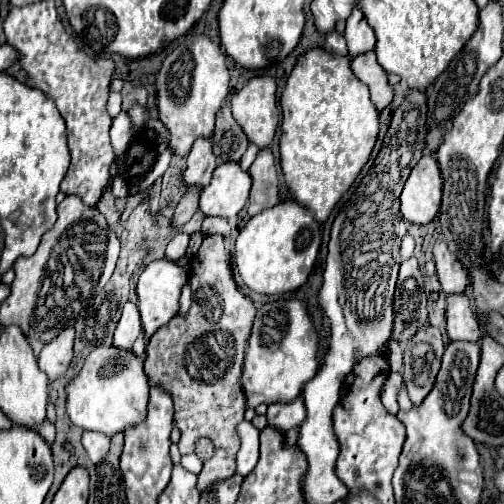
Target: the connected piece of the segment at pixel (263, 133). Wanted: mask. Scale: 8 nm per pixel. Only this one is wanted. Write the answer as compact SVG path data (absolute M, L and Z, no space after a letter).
M270 75L252 77L232 97L230 107L250 143L260 149L272 143L280 113L276 107L276 81Z

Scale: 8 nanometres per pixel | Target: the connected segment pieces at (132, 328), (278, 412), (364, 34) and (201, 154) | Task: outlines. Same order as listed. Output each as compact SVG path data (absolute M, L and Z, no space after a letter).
M126 301L124 309L122 309L122 317L118 321L118 327L114 331L114 347L120 349L130 349L136 341L136 337L142 331L142 323L140 323L140 313L134 301Z
M296 397L294 403L280 403L280 405L270 405L266 411L268 425L278 427L282 431L288 431L296 425L300 425L306 417L306 409L302 403L302 397Z
M356 5L352 15L348 17L346 21L346 43L348 43L348 53L354 57L354 55L360 55L360 53L366 53L366 51L372 51L374 45L376 45L376 35L372 31L372 27L368 25L362 9Z
M196 139L186 159L186 171L184 171L186 187L208 185L216 165L218 165L218 159L212 153L212 139Z

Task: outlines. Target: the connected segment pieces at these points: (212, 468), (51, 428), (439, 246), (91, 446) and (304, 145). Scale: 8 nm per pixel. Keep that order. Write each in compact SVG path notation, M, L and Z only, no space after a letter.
M206 235L196 257L190 265L190 287L192 287L192 305L186 315L176 315L172 321L164 327L160 327L148 343L146 349L146 361L144 361L144 373L148 377L148 383L152 387L162 387L170 393L174 401L174 423L180 429L180 453L192 453L194 441L198 437L208 437L214 443L214 457L204 463L202 473L198 475L198 489L202 491L206 485L218 479L228 479L236 473L236 453L240 447L236 425L244 419L246 399L240 387L242 377L242 361L246 353L246 343L250 337L252 321L256 317L254 303L238 289L238 285L232 279L230 263L228 263L228 251L224 247L224 239L220 235Z
M47 418L37 428L38 433L45 439L45 441L52 445L56 436L55 425Z
M438 241L434 245L434 261L436 261L436 273L442 285L442 291L446 295L454 295L454 293L464 293L466 285L468 285L468 277L464 267L460 265L460 261L456 259L456 255L452 255L446 249L444 241Z
M86 431L82 435L82 445L84 445L90 461L92 463L100 463L106 457L108 449L110 449L110 437L108 435L100 435L100 433Z
M324 49L306 51L294 65L280 99L282 135L280 135L280 165L292 197L306 205L318 223L324 223L342 195L354 185L358 173L368 163L380 131L378 109L370 101L368 87L354 77L348 57L336 57Z

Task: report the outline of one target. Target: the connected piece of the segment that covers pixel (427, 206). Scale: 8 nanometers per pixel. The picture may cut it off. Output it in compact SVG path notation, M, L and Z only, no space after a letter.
M424 153L418 165L412 169L402 195L400 195L400 215L414 225L428 225L440 211L442 197L442 175L438 161Z

